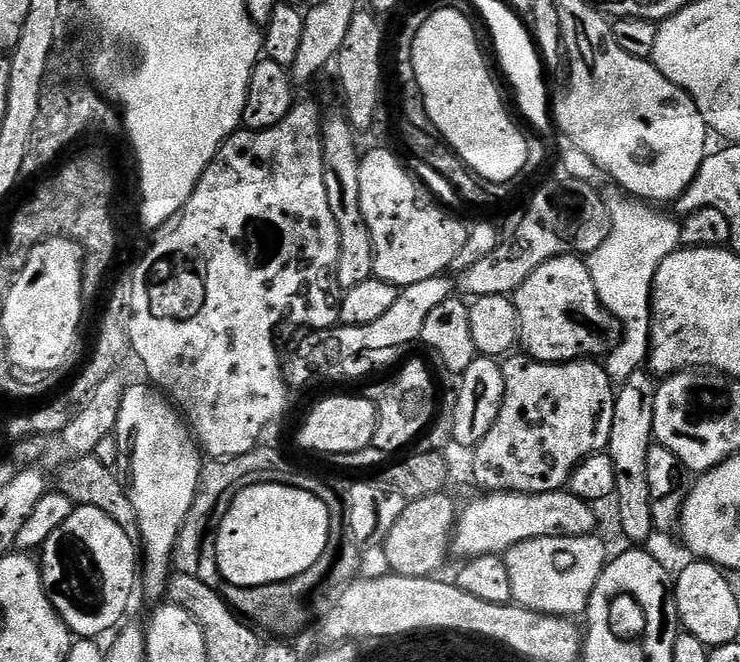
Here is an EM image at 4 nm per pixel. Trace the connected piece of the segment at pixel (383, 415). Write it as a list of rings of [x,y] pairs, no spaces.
[[[408,360],[389,380],[380,380],[366,389],[369,402],[376,407],[376,429],[371,447],[385,454],[403,453],[407,444],[420,436],[420,431],[432,420],[436,412],[436,384],[432,372],[420,360]]]

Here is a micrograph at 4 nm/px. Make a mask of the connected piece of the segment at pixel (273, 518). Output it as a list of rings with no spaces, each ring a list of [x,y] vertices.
[[[279,482],[252,484],[249,488],[243,488],[235,493],[237,496],[233,498],[220,529],[214,535],[221,581],[236,588],[268,588],[283,585],[280,584],[283,580],[292,580],[295,576],[310,571],[323,558],[324,551],[328,548],[328,539],[333,535],[330,530],[330,514],[324,503],[306,490]]]

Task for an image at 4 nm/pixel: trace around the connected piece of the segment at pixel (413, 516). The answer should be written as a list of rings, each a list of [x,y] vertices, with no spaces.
[[[444,492],[430,494],[430,498],[407,501],[398,522],[394,522],[382,545],[384,560],[388,563],[387,571],[410,578],[435,577],[439,573],[436,571],[450,557],[457,519],[458,504],[456,508],[455,502]]]

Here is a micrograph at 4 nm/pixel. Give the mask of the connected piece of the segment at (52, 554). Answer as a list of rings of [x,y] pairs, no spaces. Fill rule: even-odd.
[[[94,506],[73,507],[70,518],[66,518],[45,542],[38,563],[44,589],[54,610],[76,638],[100,638],[103,632],[111,633],[121,623],[119,620],[132,600],[132,591],[138,588],[138,548],[133,537],[128,536],[110,514],[102,514],[102,510]]]

